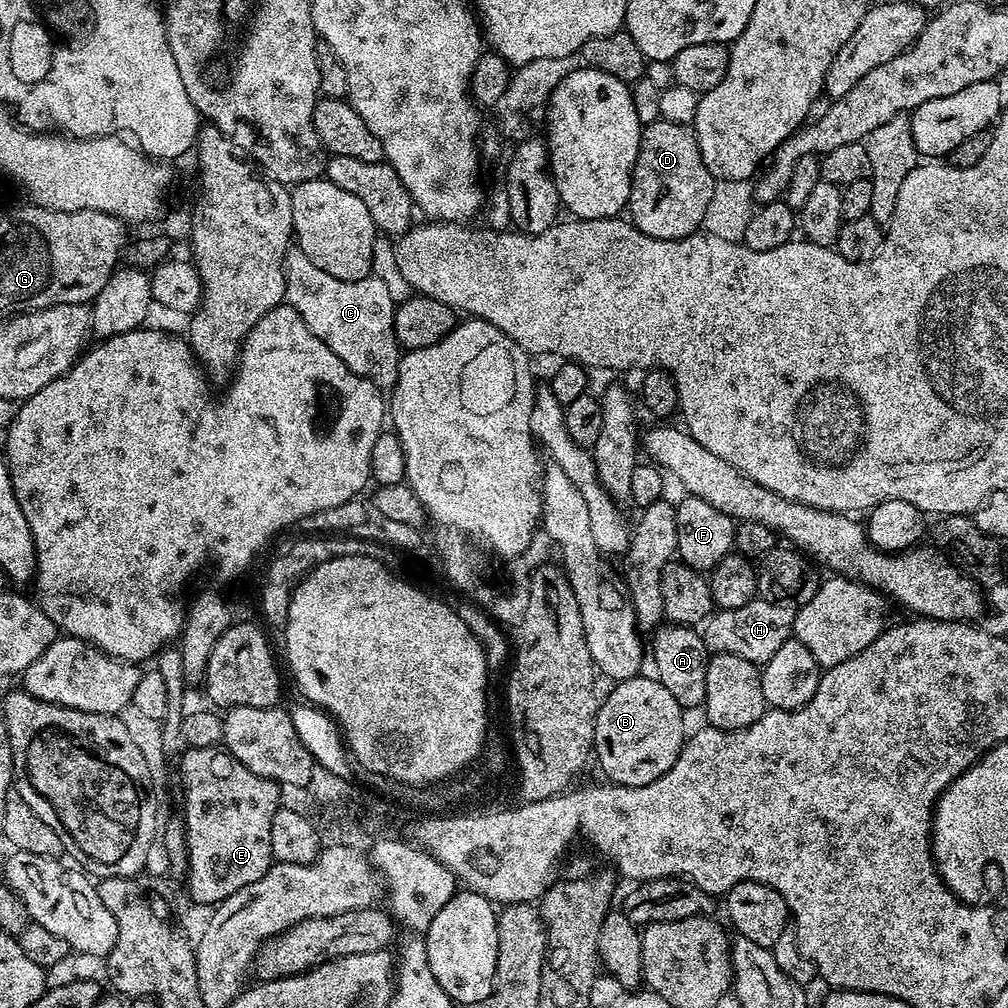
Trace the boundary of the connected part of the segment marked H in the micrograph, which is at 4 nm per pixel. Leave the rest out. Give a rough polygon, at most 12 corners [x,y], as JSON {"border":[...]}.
{"border":[[759,598],[713,611],[709,653],[762,666],[789,639],[793,605]]}

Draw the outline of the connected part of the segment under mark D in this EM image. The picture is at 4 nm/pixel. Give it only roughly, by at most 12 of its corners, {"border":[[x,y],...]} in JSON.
{"border":[[695,127],[640,134],[627,215],[650,238],[701,227],[716,181]]}

